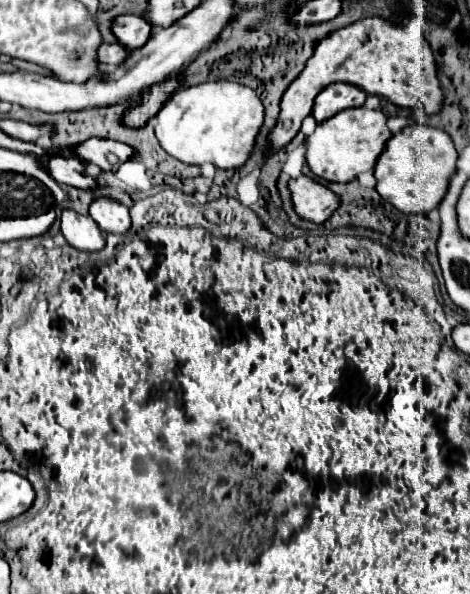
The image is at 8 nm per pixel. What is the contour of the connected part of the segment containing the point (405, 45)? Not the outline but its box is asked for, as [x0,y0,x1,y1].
[271,18,441,152]

